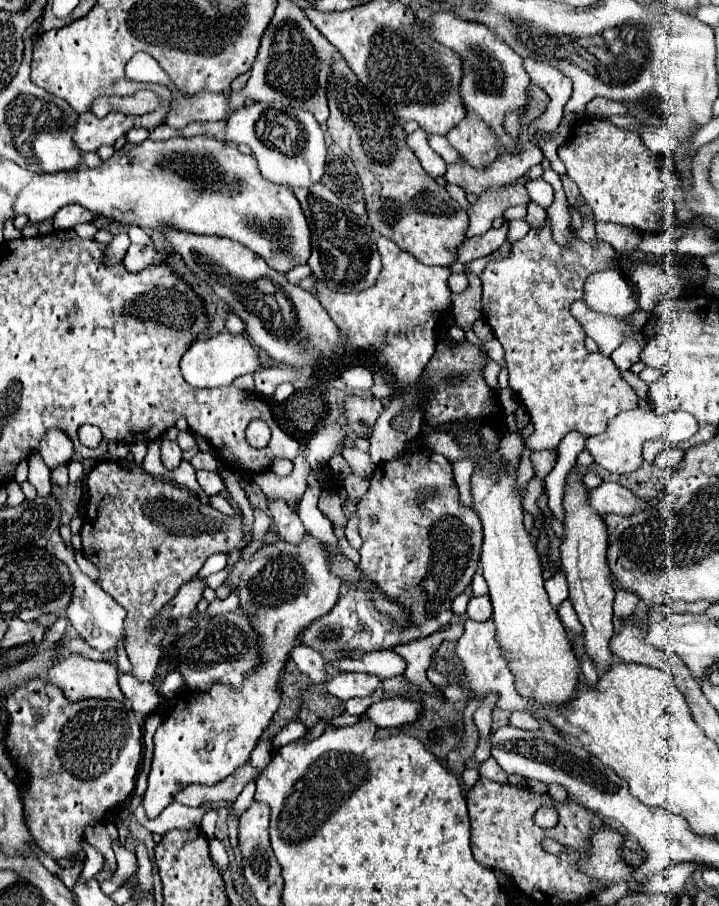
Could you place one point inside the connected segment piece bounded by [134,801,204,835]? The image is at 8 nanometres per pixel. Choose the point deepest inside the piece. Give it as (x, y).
(175, 816)

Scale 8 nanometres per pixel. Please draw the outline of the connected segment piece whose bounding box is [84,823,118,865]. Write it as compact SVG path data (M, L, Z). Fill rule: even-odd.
M96 823L92 827L84 829L84 839L96 847L112 865L114 861L114 851L112 851L112 843L114 839L118 839L118 829L114 827L114 823Z

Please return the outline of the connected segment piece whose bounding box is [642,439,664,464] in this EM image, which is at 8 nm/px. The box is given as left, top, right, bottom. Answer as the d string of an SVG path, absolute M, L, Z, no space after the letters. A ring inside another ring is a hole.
M653 439L644 443L642 455L645 461L654 464L654 459L656 459L662 451L664 451L664 449L657 452L657 439Z

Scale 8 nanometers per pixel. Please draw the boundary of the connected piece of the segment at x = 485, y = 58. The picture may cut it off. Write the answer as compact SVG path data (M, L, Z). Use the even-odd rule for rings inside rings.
M434 13L432 21L428 23L432 37L454 49L464 63L464 79L460 87L460 95L468 109L476 111L482 121L498 135L502 145L510 149L514 145L514 137L510 137L502 123L508 113L522 113L528 103L528 85L530 77L524 71L522 57L514 53L512 47L508 47L504 41L496 39L492 31L480 23L470 23L458 19L454 13Z

